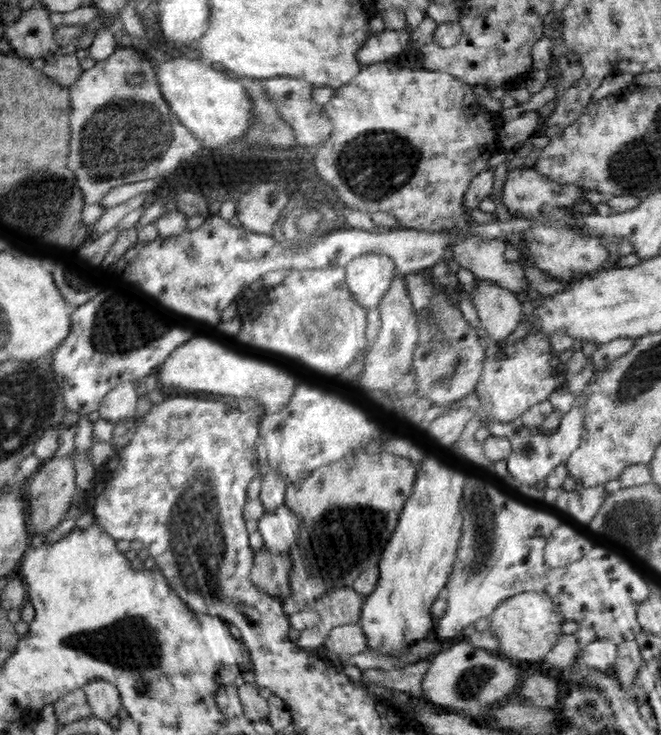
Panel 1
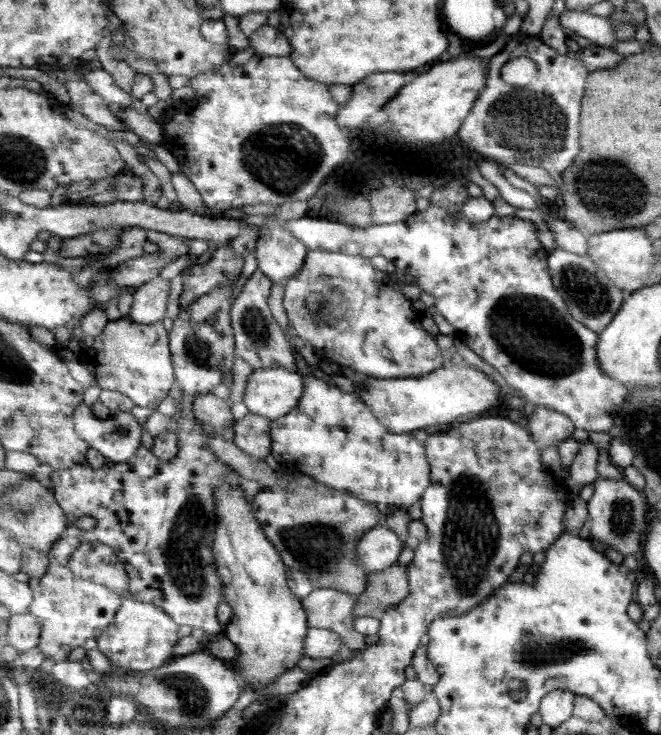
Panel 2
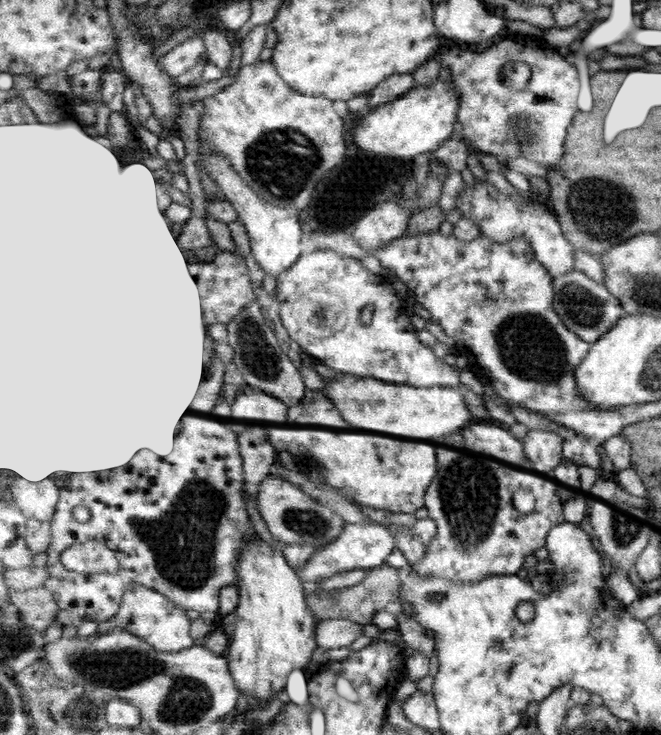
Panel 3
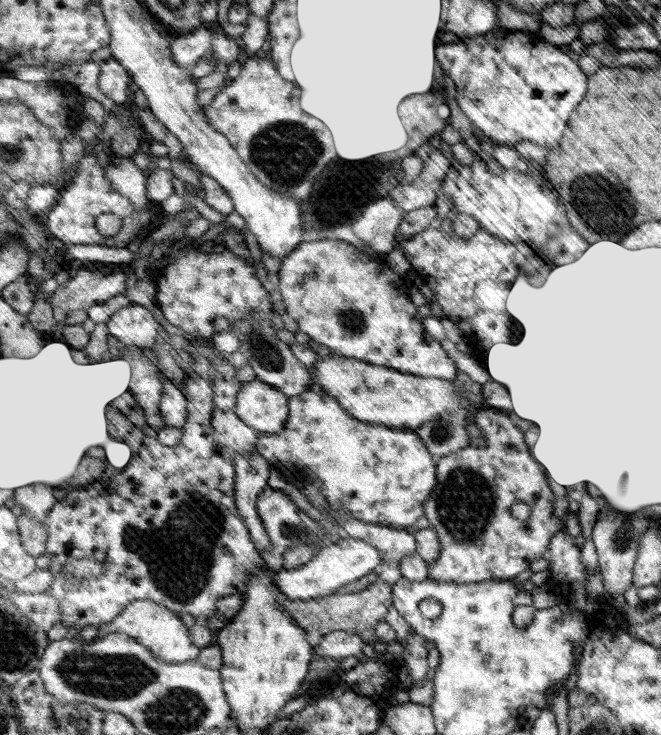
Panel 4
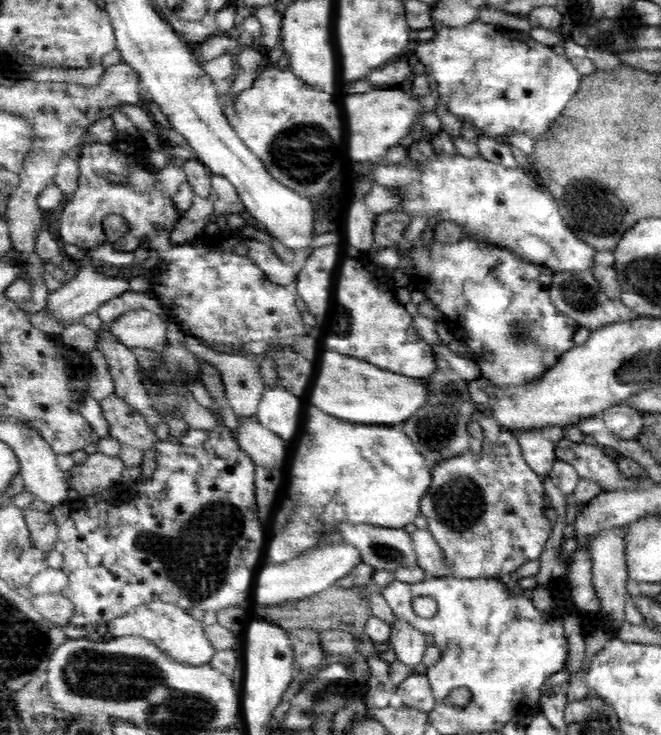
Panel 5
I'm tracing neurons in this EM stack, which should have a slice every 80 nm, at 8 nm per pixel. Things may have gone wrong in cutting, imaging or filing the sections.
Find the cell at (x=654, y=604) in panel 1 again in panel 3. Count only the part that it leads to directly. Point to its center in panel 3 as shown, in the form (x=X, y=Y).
(x=39, y=609)

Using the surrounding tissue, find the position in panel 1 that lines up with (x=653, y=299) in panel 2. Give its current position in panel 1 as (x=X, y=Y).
(x=21, y=272)

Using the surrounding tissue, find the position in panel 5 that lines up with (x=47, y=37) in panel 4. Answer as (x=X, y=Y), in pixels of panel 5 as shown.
(x=54, y=38)

